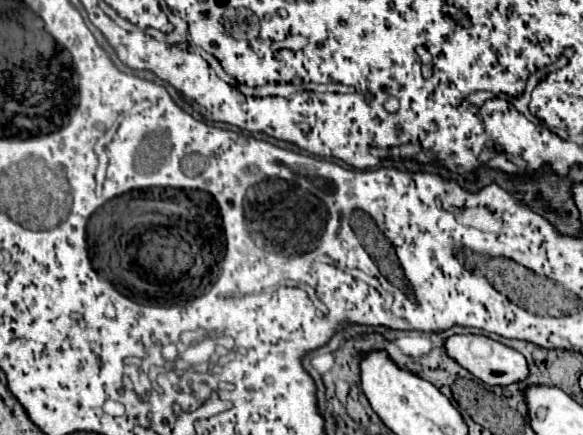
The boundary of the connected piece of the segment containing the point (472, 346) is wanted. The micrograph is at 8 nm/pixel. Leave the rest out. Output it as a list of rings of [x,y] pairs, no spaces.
[[[456,334],[456,336],[450,336],[446,340],[444,348],[446,348],[448,356],[452,356],[460,366],[464,366],[468,372],[472,372],[478,380],[482,380],[488,386],[508,386],[508,384],[526,380],[530,376],[528,362],[520,352],[516,352],[516,350],[512,350],[500,342],[494,342],[486,336]]]

